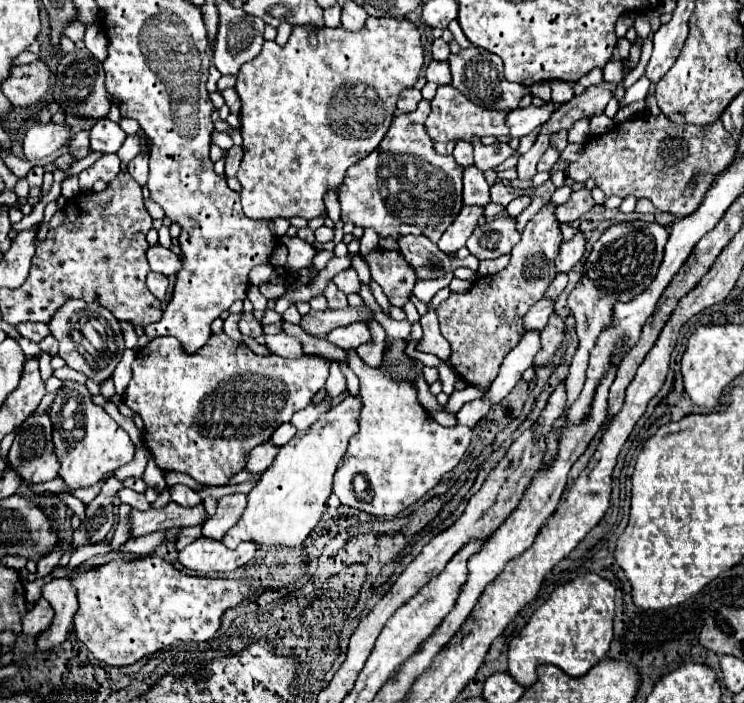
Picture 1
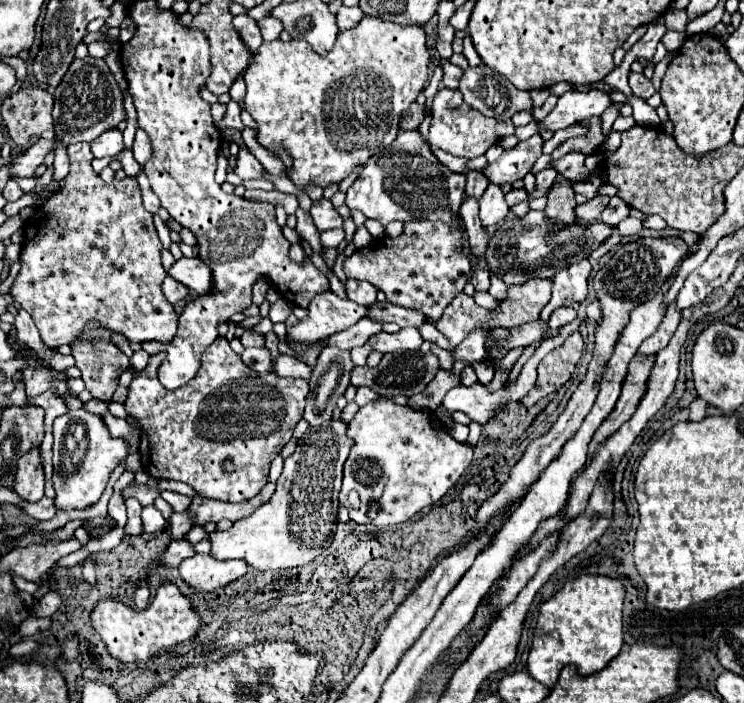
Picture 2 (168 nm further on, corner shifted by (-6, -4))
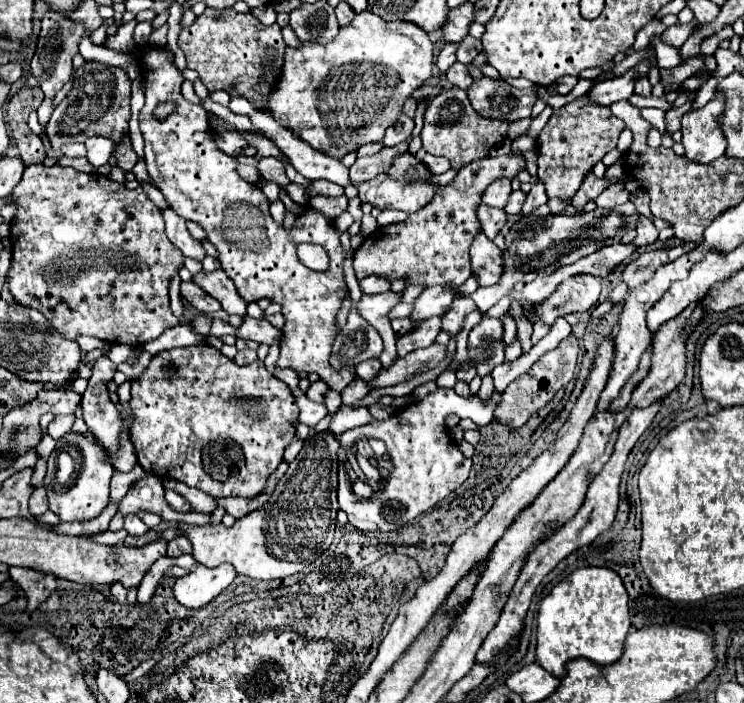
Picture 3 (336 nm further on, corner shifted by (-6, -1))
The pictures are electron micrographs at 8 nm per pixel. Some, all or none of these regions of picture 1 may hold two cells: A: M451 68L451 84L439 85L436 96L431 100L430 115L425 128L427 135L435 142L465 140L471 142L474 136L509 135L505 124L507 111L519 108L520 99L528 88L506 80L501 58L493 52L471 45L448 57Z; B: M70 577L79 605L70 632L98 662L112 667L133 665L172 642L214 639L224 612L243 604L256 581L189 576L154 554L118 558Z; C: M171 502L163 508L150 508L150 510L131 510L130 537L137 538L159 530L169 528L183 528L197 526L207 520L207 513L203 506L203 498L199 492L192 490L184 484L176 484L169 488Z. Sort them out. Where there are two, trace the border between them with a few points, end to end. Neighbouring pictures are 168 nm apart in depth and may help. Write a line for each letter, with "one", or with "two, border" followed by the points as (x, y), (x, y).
A: two, border (451, 82), (477, 105), (506, 111)
B: one
C: two, border (171, 502), (173, 501), (184, 507), (202, 504)

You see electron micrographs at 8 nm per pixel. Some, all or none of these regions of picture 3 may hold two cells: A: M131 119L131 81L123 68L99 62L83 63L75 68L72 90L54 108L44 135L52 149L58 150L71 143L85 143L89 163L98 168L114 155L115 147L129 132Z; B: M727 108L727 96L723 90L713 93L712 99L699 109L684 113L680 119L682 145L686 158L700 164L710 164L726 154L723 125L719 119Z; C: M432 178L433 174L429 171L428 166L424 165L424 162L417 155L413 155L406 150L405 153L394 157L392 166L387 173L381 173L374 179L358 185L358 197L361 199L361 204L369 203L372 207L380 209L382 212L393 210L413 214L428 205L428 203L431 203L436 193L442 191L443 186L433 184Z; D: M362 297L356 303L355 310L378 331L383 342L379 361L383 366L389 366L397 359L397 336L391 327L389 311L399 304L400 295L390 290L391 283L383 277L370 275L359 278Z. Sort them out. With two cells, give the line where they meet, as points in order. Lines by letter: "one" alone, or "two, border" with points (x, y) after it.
A: two, border (85, 142), (90, 136), (100, 135), (108, 136), (116, 144)
B: one
C: one
D: two, border (390, 291), (376, 293), (362, 294)

